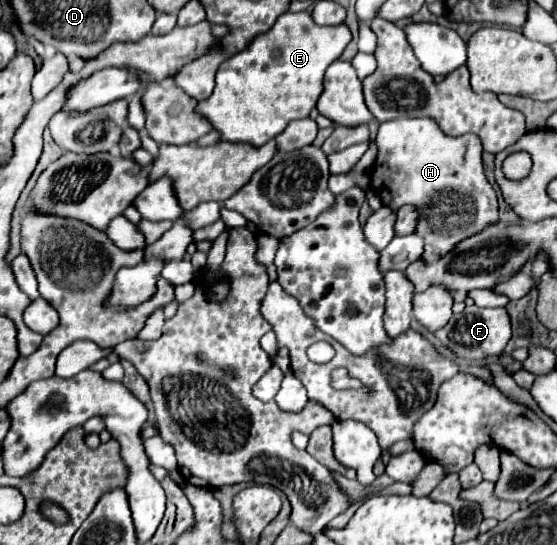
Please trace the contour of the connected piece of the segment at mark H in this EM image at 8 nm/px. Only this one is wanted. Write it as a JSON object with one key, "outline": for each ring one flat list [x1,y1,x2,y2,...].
{"outline":[[431,116,393,118,381,124,375,144,379,154,371,172,371,188,393,210,403,204,417,206,421,218,415,234,425,240,423,260,441,258,457,242,499,222,497,196,481,164,479,136,445,136]]}

